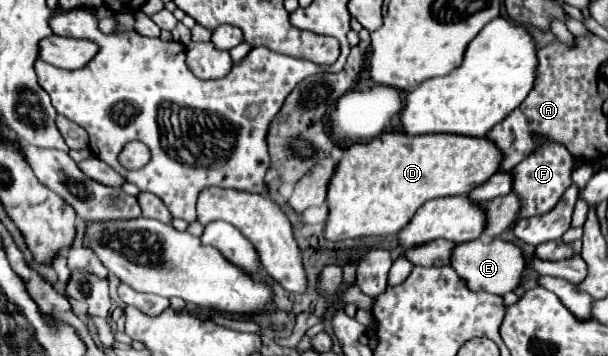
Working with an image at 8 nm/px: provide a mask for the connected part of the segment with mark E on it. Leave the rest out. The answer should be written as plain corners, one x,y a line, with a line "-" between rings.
493,238
493,240
473,240
469,244
457,244
451,252
451,268
457,272
457,276
461,280
465,280
465,286
473,292
489,292
489,294
507,294
513,292
523,276
525,270
525,262
523,262
523,254
521,248

